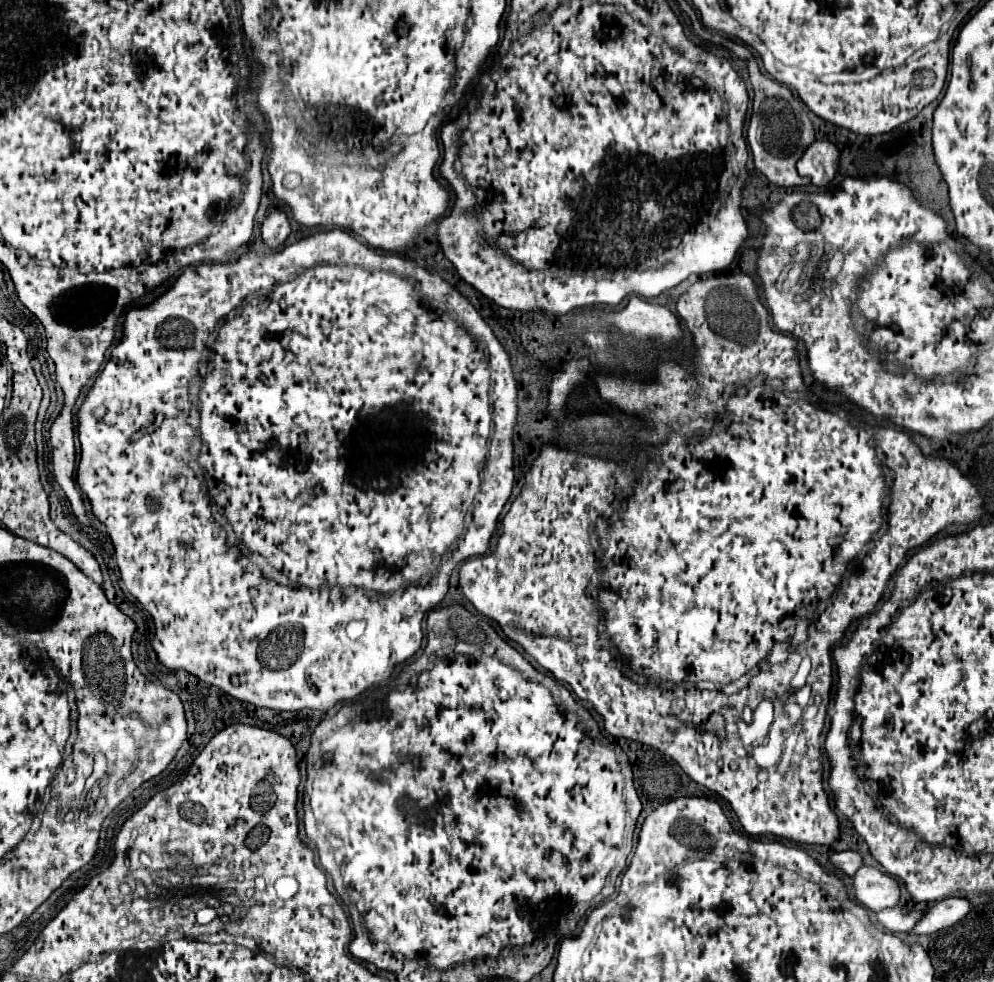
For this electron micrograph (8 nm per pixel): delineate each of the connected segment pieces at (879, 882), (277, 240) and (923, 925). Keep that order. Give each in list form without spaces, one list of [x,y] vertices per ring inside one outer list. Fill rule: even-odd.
[[[864,866],[852,878],[854,894],[862,906],[872,912],[894,908],[900,900],[900,884],[896,878],[880,872],[878,868]]]
[[[272,212],[262,222],[262,240],[270,248],[278,248],[290,234],[290,222],[284,212]]]
[[[944,898],[942,902],[936,902],[926,912],[926,916],[920,920],[920,924],[910,934],[922,936],[922,934],[940,932],[944,928],[954,926],[968,912],[970,912],[970,900],[966,900],[966,898]]]

